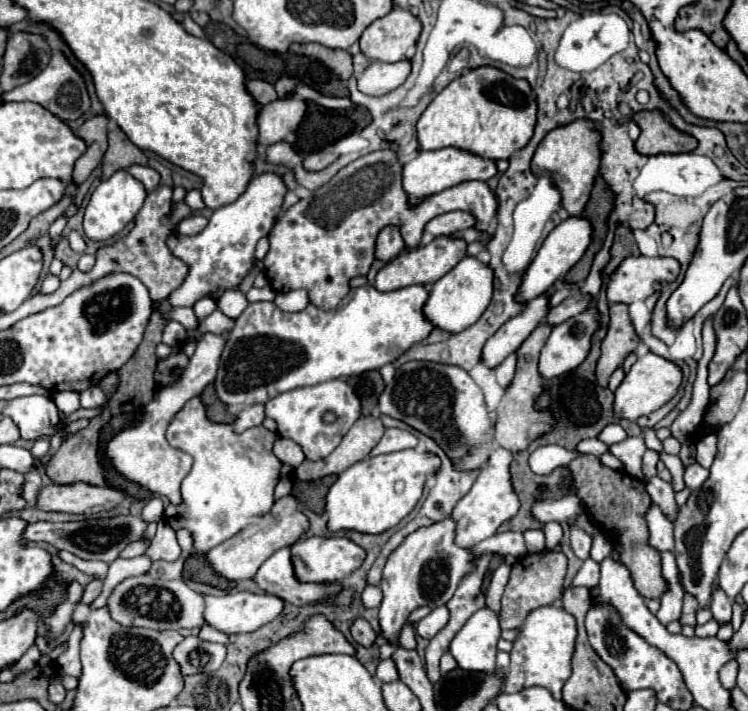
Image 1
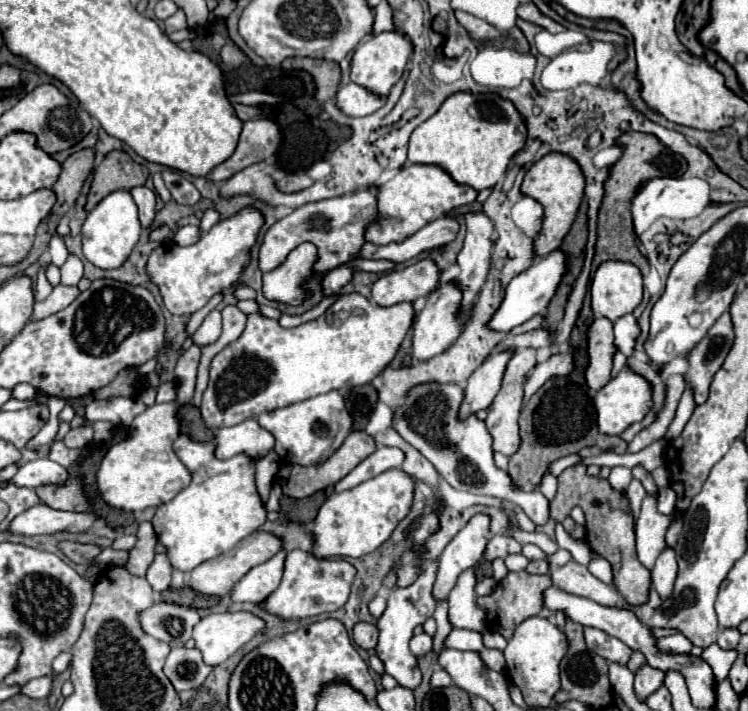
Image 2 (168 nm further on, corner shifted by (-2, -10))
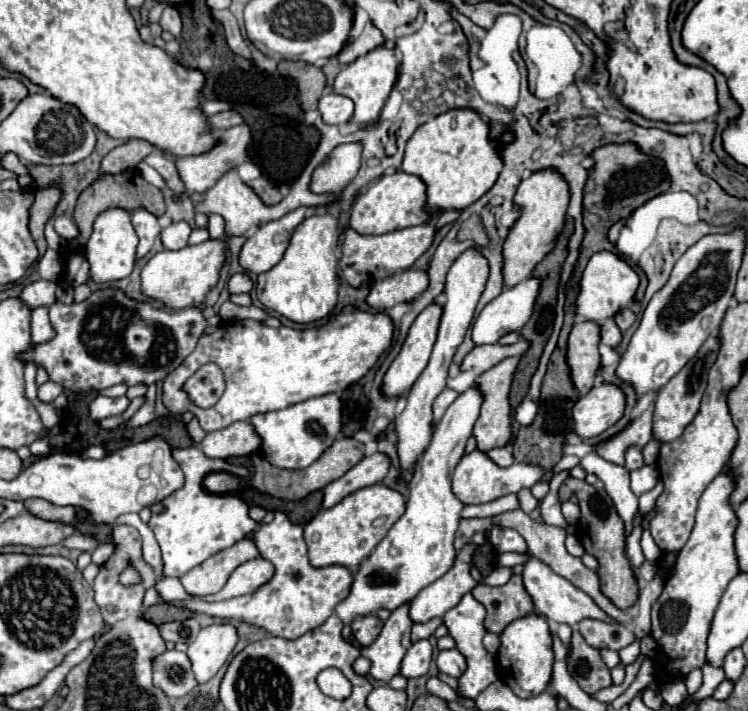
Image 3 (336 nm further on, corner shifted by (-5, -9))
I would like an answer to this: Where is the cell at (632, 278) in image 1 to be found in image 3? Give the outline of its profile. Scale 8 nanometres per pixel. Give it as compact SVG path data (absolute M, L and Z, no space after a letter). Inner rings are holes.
M600 251L592 255L592 259L586 265L586 271L580 281L580 295L576 301L576 315L602 323L608 317L614 317L618 311L628 307L628 303L634 299L636 289L638 289L638 273L616 253L610 251Z

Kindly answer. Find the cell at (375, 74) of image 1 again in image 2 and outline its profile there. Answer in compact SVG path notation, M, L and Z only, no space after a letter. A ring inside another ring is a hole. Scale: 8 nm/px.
M347 84L339 88L339 92L335 94L335 106L345 116L351 116L351 118L369 116L375 110L379 110L383 104L385 104L383 98L371 96L371 92L367 92L365 88L359 88L357 84Z

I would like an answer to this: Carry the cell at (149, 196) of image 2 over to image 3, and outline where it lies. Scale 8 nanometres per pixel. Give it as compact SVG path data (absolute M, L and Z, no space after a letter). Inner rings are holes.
M140 207L138 211L132 211L132 225L140 237L140 245L138 245L138 259L140 259L152 249L162 227L158 223L158 217L152 215L150 211L146 211L144 207Z

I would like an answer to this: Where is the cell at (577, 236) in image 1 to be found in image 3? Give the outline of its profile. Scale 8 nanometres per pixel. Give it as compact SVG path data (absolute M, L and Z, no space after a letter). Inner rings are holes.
M530 275L528 279L524 279L522 283L510 287L510 289L504 289L494 301L490 301L482 313L478 315L474 327L472 327L472 339L476 345L486 345L486 343L496 343L502 335L510 333L510 331L520 331L526 321L532 317L534 313L534 305L536 305L536 299L538 299L538 293L540 293L540 287L542 287L542 279L536 277L536 275Z

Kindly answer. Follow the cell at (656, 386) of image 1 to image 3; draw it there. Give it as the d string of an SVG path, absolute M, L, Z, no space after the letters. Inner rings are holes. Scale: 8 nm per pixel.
M612 383L594 385L588 395L580 397L572 409L576 435L582 439L596 437L624 417L626 395L622 387Z

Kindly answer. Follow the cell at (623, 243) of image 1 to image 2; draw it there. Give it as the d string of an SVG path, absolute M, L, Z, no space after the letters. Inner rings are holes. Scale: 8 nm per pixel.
M625 132L617 138L617 146L623 148L623 156L609 168L609 178L605 180L605 196L599 208L599 220L597 220L597 244L595 244L595 256L593 262L603 260L621 260L621 262L647 262L645 254L639 250L637 236L633 232L631 224L631 200L637 194L637 190L653 180L653 178L679 178L687 170L687 162L683 156L675 156L673 152L667 152L655 136L647 136L641 132Z

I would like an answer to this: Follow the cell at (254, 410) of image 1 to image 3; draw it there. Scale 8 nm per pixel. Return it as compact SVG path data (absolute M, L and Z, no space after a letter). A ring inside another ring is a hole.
M238 421L222 431L206 433L206 437L200 441L200 449L206 457L222 459L258 453L258 447L262 447L262 439L258 439L258 433L250 421Z

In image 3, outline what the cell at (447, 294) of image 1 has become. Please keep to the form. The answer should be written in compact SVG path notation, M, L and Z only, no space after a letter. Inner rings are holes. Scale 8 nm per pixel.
M430 303L430 307L426 307L412 323L408 337L402 345L402 351L398 353L398 357L384 375L382 391L386 395L400 397L414 385L418 375L426 369L438 333L440 317L442 317L442 305Z

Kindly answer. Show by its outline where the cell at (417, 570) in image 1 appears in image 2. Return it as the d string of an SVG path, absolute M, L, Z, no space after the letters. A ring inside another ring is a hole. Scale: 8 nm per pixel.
M435 562L427 564L427 572L423 572L423 576L419 576L419 580L415 580L415 584L411 584L407 588L393 588L393 592L387 600L387 610L377 620L379 642L375 646L375 654L383 662L385 674L393 676L401 686L405 686L409 690L415 690L421 684L421 670L417 668L417 658L411 656L411 652L409 652L409 640L413 636L415 626L423 624L429 616L433 616L435 600L431 596L431 588L435 582L435 572L437 572L437 564Z

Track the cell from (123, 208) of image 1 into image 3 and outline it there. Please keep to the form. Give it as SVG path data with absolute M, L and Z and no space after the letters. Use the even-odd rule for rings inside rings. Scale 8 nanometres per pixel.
M110 207L110 211L102 211L102 215L98 215L98 219L94 221L94 231L84 249L84 255L90 263L90 277L96 283L128 277L134 269L136 247L138 247L138 235L132 227L130 211L122 207Z

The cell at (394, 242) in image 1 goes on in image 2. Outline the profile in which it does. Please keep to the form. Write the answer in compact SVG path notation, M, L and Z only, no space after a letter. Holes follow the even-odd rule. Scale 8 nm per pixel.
M409 164L403 166L401 172L389 182L377 186L377 220L367 224L365 240L373 244L391 244L405 240L415 234L425 224L437 220L453 208L471 204L477 198L473 188L459 188L459 184L451 184L451 176L443 172L443 168L427 166L427 164Z

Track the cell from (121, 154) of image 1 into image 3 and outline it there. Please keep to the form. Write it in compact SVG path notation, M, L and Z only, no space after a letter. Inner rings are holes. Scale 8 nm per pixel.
M130 169L130 171L118 173L118 175L102 175L90 187L86 187L80 193L80 197L78 197L78 205L76 205L76 211L74 211L74 221L76 221L78 229L80 229L80 237L74 243L68 243L66 255L82 253L82 247L86 245L86 241L88 241L88 237L92 233L92 223L94 223L96 215L102 213L108 207L114 207L114 205L116 207L124 207L124 209L144 207L144 209L152 211L158 217L164 213L164 197L162 197L160 189L154 187L154 185L150 185L148 181L144 181L144 177L140 175L138 169Z

